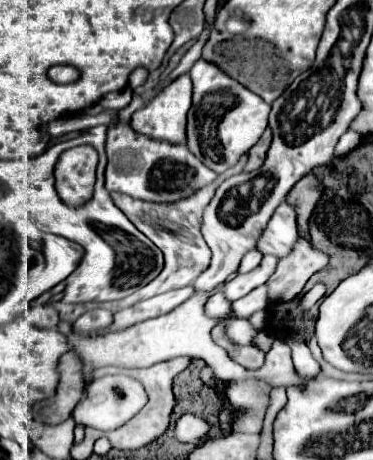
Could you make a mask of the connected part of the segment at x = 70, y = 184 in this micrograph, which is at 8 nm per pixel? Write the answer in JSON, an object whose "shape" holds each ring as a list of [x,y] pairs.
{"shape":[[[89,145],[73,147],[61,155],[55,167],[55,187],[63,203],[81,207],[90,200],[95,185],[95,163],[97,151]]]}

